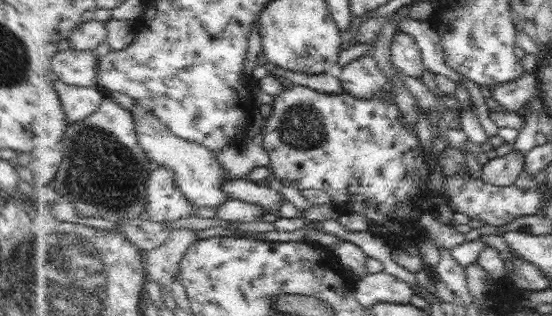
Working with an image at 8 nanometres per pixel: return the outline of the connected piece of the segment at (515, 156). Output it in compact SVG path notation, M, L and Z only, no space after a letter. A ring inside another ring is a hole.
M514 148L506 155L492 159L482 169L482 180L495 187L514 185L525 166L525 158Z

